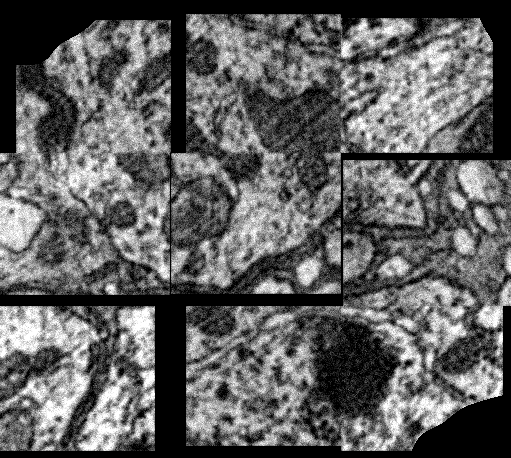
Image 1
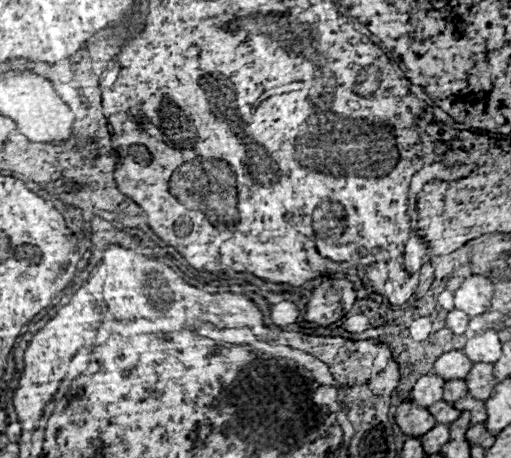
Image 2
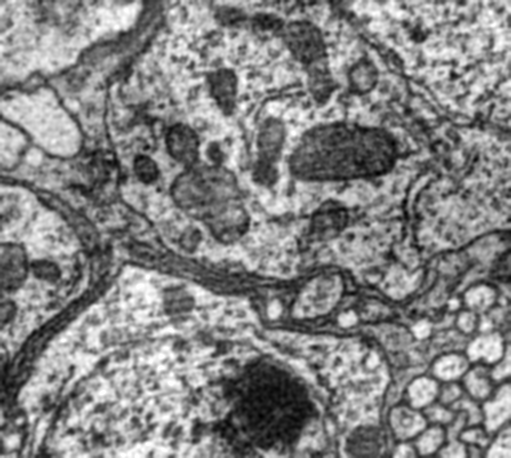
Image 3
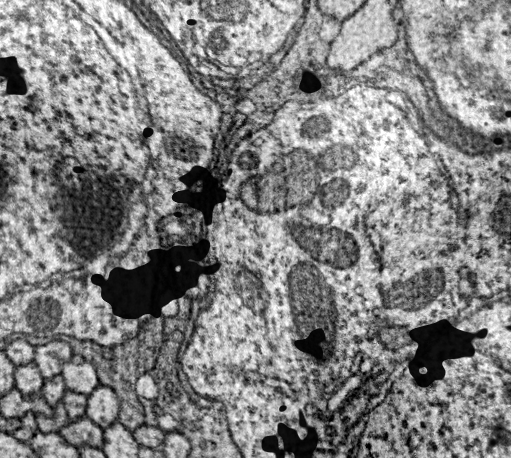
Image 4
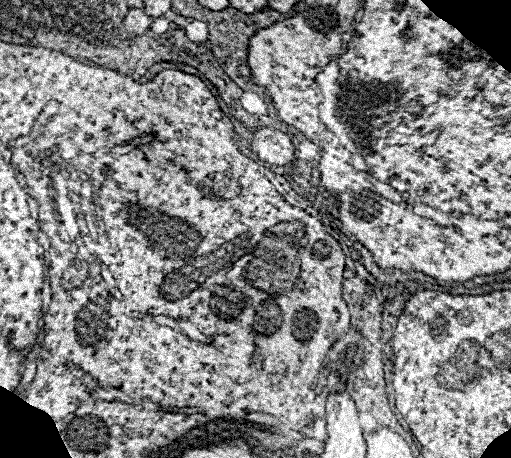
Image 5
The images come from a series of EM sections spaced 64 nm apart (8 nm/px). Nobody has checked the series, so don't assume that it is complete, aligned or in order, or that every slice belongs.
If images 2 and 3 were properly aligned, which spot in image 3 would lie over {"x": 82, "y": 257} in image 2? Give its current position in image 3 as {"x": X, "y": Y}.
{"x": 94, "y": 271}

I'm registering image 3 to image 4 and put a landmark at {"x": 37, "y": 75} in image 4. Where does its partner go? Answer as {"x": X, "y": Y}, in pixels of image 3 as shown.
{"x": 129, "y": 454}

